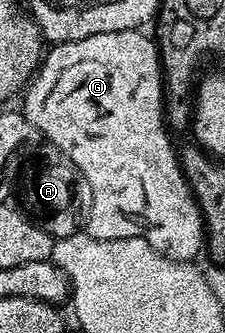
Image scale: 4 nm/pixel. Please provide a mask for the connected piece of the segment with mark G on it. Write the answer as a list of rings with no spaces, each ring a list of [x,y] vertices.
[[[142,30],[109,31],[107,33],[93,33],[89,37],[81,37],[77,41],[56,43],[42,56],[41,62],[25,88],[22,96],[21,110],[27,116],[40,136],[56,151],[61,152],[71,162],[72,168],[89,181],[89,189],[93,193],[91,211],[85,217],[86,234],[95,239],[144,239],[153,250],[164,255],[166,259],[191,261],[195,254],[202,252],[205,247],[203,234],[203,216],[199,214],[199,205],[191,193],[191,186],[183,176],[183,168],[179,166],[176,148],[171,148],[171,139],[167,136],[168,124],[165,122],[165,80],[161,74],[159,49],[156,40],[150,34],[142,35]]]

